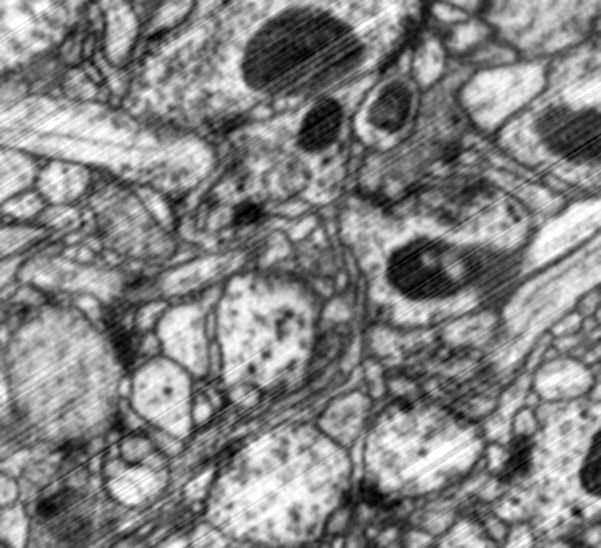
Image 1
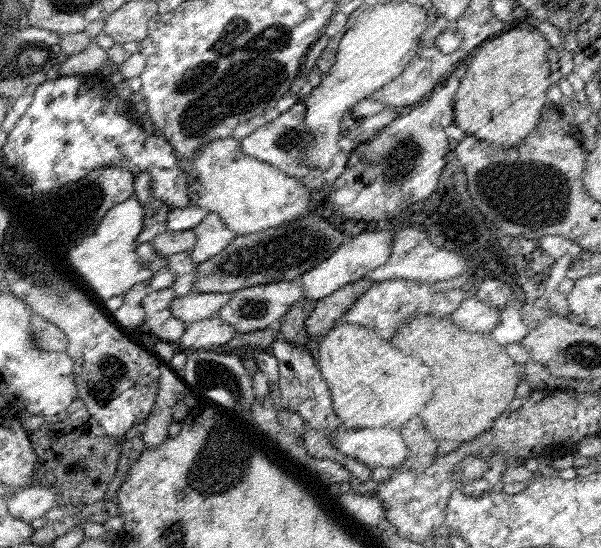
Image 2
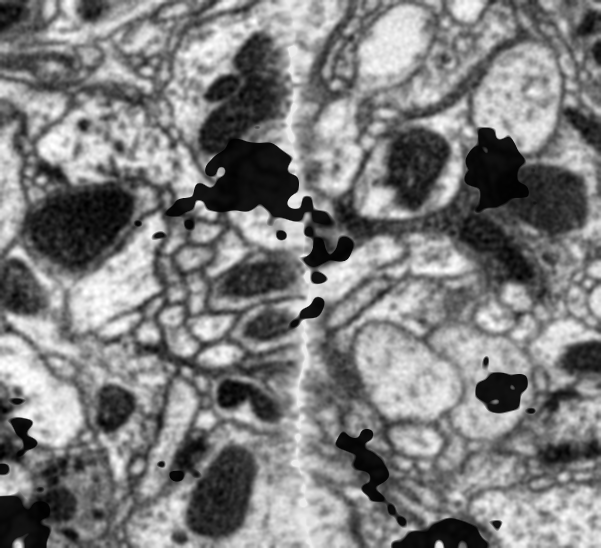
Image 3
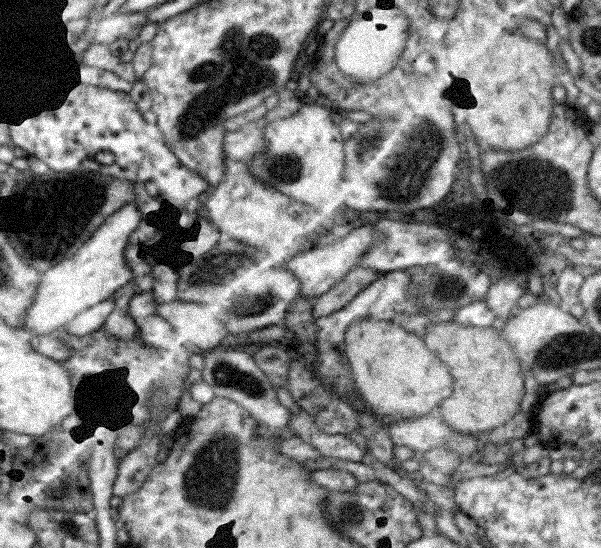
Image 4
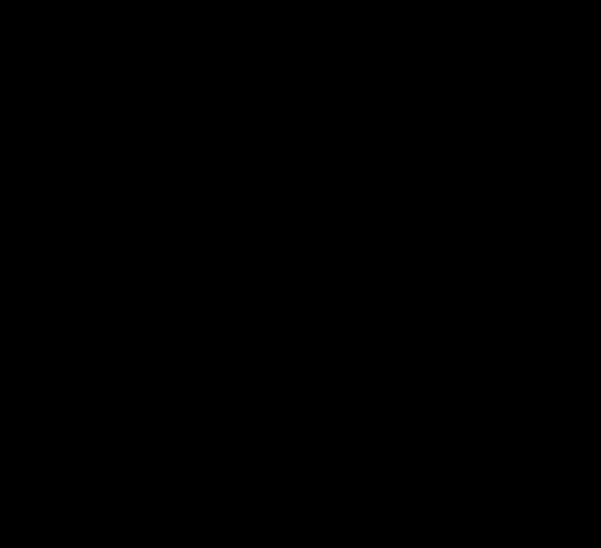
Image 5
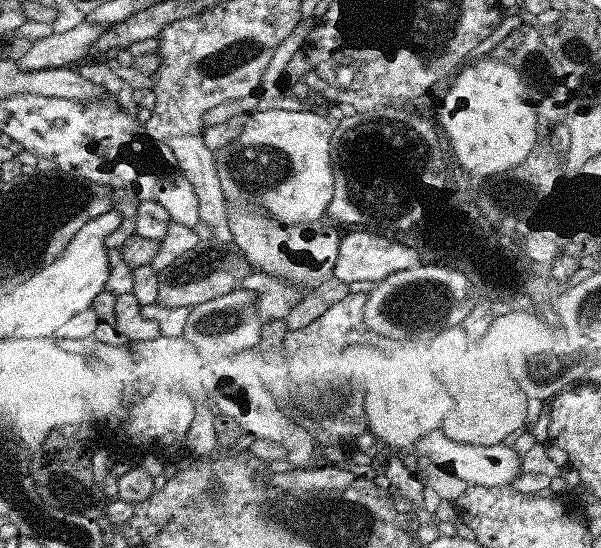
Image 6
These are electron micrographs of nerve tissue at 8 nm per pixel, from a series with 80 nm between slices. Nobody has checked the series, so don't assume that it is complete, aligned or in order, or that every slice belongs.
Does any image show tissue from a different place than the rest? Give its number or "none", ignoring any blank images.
1

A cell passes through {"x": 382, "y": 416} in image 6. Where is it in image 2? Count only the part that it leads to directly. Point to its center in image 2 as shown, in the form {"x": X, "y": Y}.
{"x": 370, "y": 386}

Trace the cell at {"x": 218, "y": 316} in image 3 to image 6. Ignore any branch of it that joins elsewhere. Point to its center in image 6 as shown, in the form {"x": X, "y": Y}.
{"x": 172, "y": 321}

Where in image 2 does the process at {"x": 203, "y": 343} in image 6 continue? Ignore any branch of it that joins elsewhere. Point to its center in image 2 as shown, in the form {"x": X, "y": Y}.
{"x": 262, "y": 307}

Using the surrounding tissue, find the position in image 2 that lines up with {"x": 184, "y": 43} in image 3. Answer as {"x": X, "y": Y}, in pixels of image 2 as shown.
{"x": 161, "y": 29}

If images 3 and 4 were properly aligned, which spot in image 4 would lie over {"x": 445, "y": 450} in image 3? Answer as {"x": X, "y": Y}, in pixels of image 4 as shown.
{"x": 436, "y": 438}

